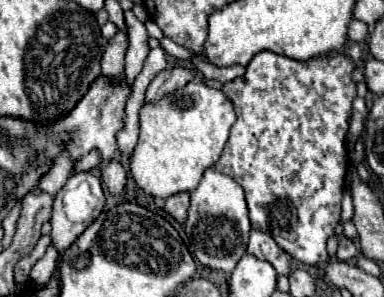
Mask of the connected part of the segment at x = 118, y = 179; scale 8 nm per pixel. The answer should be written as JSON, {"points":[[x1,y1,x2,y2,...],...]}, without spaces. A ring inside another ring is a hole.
{"points":[[109,162,103,170,101,170,101,180,107,188,107,192,111,196,117,196,123,192,125,182,127,182,127,174,123,170,123,166,119,162]]}

